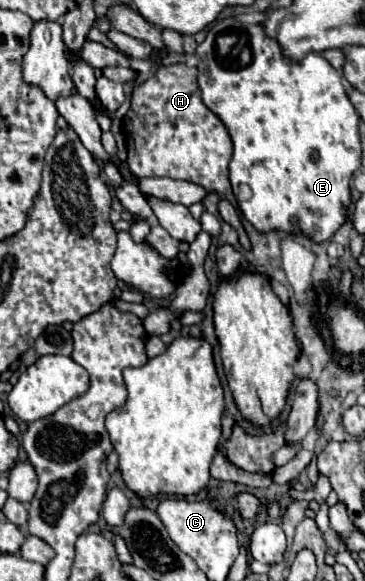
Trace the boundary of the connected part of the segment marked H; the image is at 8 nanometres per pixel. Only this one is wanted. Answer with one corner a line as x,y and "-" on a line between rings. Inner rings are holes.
187,64
161,66
131,94
129,112
123,116
127,138
127,164
137,178
169,176
201,184
209,192
225,194
229,184
227,164
233,142
225,124
203,104
197,86
197,68

